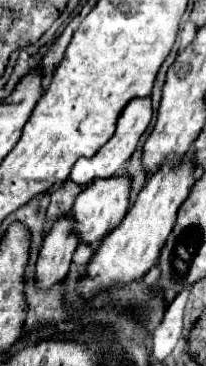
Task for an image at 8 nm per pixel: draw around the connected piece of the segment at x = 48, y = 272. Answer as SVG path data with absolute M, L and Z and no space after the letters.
M59 218L49 234L45 236L43 248L39 252L35 278L41 288L49 288L51 284L63 280L71 266L71 256L79 246L79 236L73 232L73 218Z

